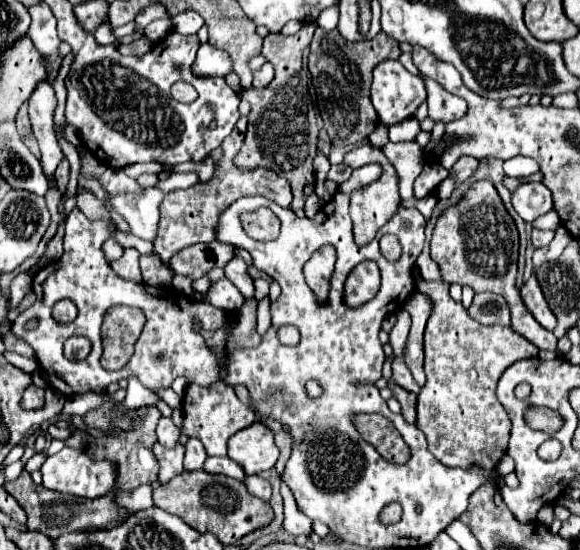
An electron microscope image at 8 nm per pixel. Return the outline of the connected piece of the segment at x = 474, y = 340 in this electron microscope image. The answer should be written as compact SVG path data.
M420 280L416 284L416 290L428 296L432 302L432 314L428 318L426 332L424 332L424 352L426 352L424 370L428 380L418 394L416 426L426 434L428 450L446 466L460 466L460 468L478 466L492 472L498 466L498 462L504 458L508 448L508 436L510 436L510 418L496 398L496 384L502 372L510 364L524 358L534 358L538 356L538 350L520 334L516 334L512 328L482 326L474 322L464 310L462 302L454 302L450 298L448 284L442 280L434 280L434 282Z

